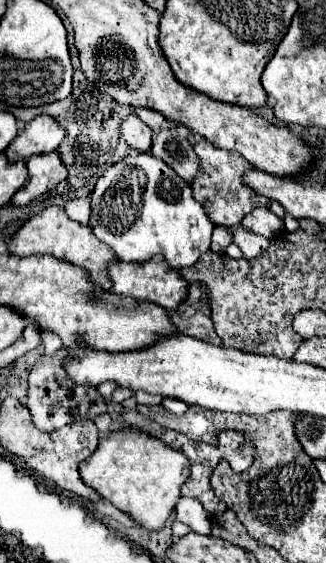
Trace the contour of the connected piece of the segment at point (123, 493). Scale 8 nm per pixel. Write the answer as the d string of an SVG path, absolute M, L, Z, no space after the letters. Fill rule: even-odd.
M112 430L104 440L100 440L94 454L80 462L82 480L98 490L104 500L130 514L136 524L148 530L160 530L166 524L188 474L188 458L182 452L164 446L158 438L140 434L140 430Z

